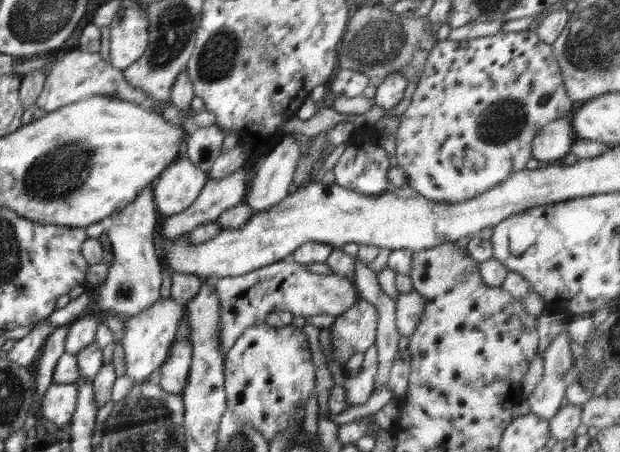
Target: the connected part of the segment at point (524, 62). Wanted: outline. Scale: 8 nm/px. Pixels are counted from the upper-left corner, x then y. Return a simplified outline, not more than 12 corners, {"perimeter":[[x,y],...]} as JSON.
{"perimeter":[[536,31],[439,41],[394,134],[428,200],[525,168],[570,114]]}

